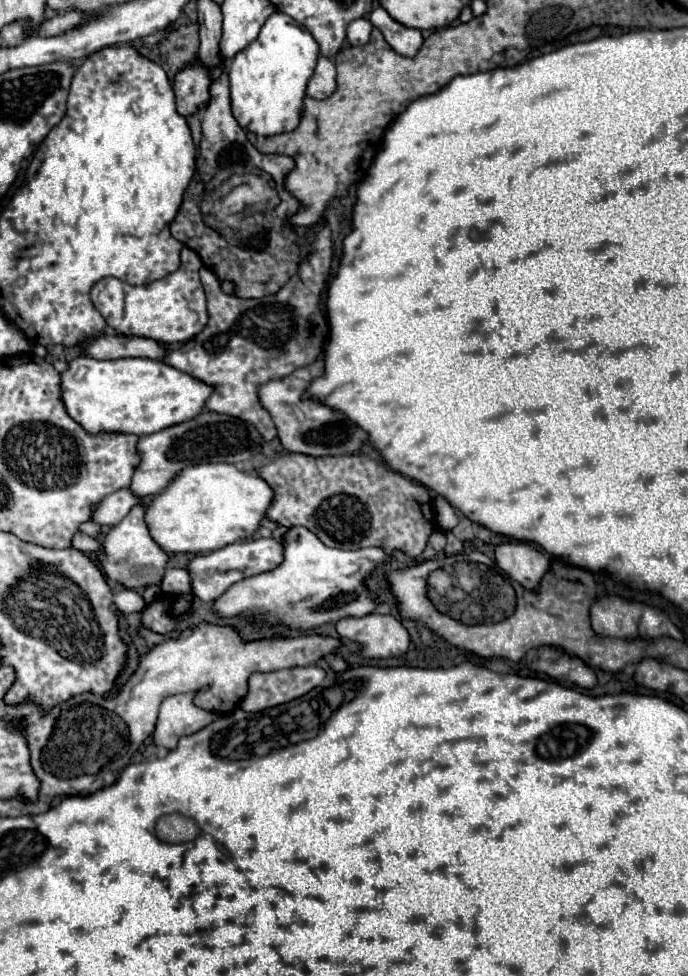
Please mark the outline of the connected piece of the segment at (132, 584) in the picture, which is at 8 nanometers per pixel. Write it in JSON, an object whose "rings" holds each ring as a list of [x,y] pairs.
{"rings":[[[133,506],[131,512],[115,524],[101,538],[101,552],[97,554],[99,566],[107,578],[125,586],[125,588],[147,588],[159,586],[167,566],[167,554],[151,540],[147,526],[143,524],[143,506]]]}

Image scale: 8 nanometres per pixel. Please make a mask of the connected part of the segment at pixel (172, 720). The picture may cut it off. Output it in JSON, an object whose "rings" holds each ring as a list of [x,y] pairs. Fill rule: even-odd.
{"rings":[[[179,694],[163,700],[159,710],[159,720],[153,732],[153,742],[173,750],[177,740],[187,734],[195,734],[207,724],[211,724],[219,714],[203,710],[191,702],[191,694]]]}

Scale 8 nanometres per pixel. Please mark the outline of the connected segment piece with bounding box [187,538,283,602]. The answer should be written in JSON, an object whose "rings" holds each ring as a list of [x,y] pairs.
{"rings":[[[261,538],[261,540],[241,540],[235,544],[229,544],[221,550],[193,556],[187,564],[187,572],[191,576],[191,594],[197,596],[203,602],[217,600],[229,586],[243,580],[245,576],[255,576],[259,572],[267,572],[283,562],[283,546],[273,538]]]}

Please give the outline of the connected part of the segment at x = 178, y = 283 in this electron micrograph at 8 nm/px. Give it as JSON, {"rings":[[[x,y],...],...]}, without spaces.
{"rings":[[[183,248],[181,266],[177,272],[147,286],[131,286],[119,278],[103,278],[93,286],[91,300],[117,334],[151,338],[161,344],[185,342],[197,336],[207,324],[205,292],[199,280],[201,266],[199,256],[195,256],[189,248]]]}

